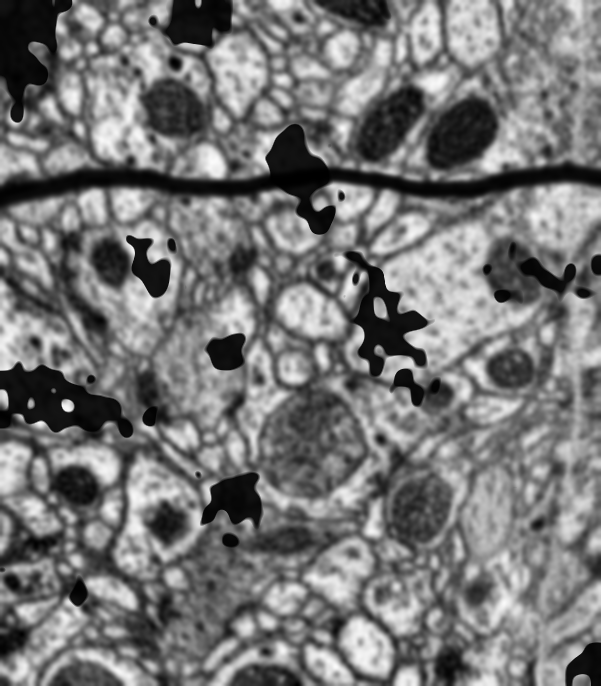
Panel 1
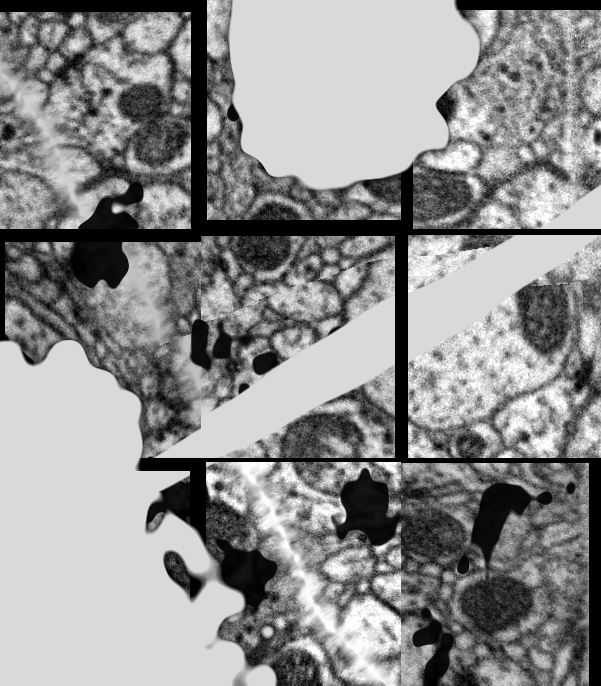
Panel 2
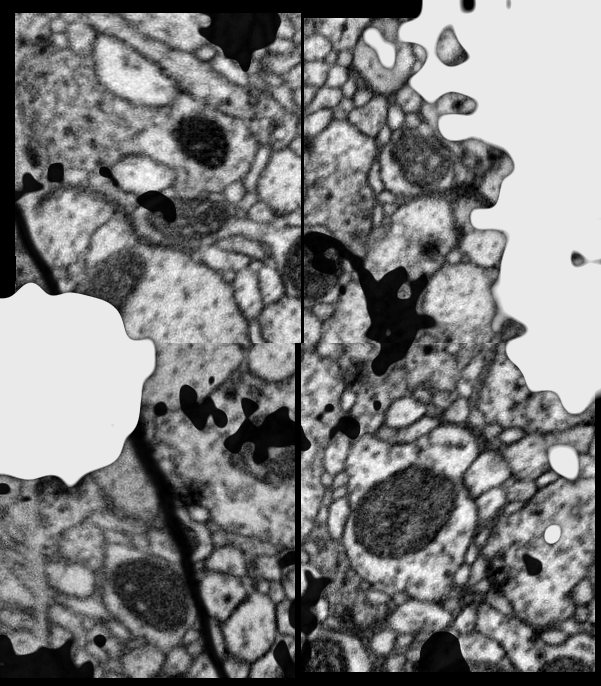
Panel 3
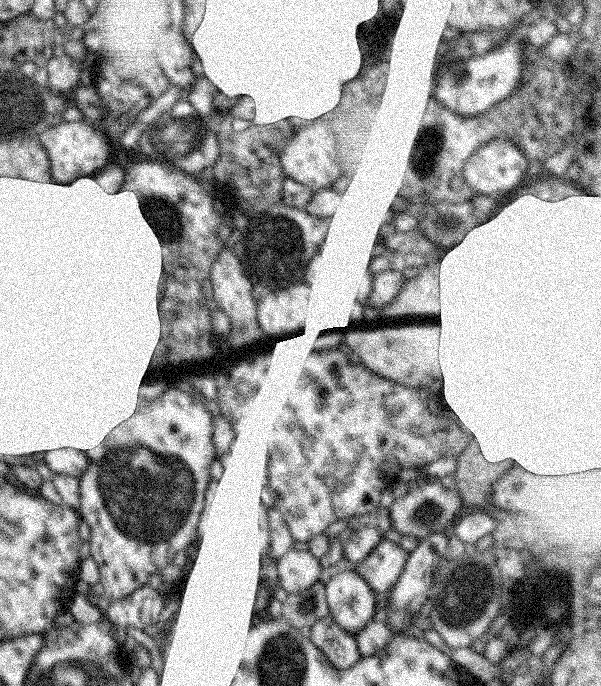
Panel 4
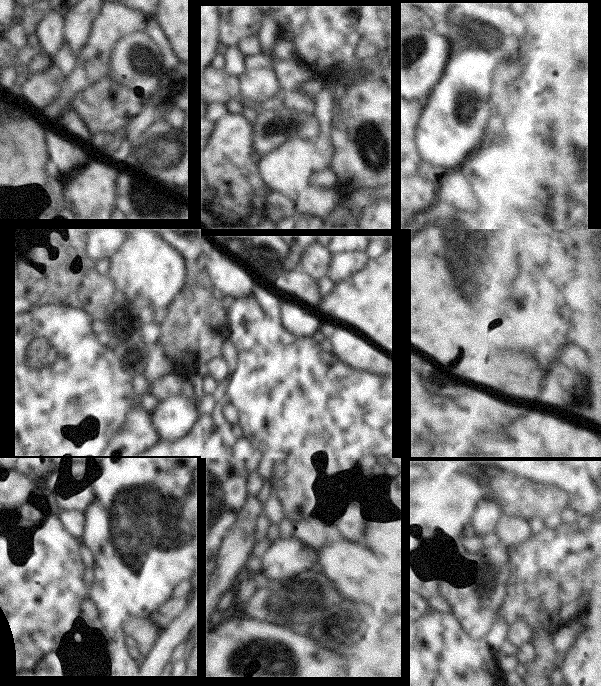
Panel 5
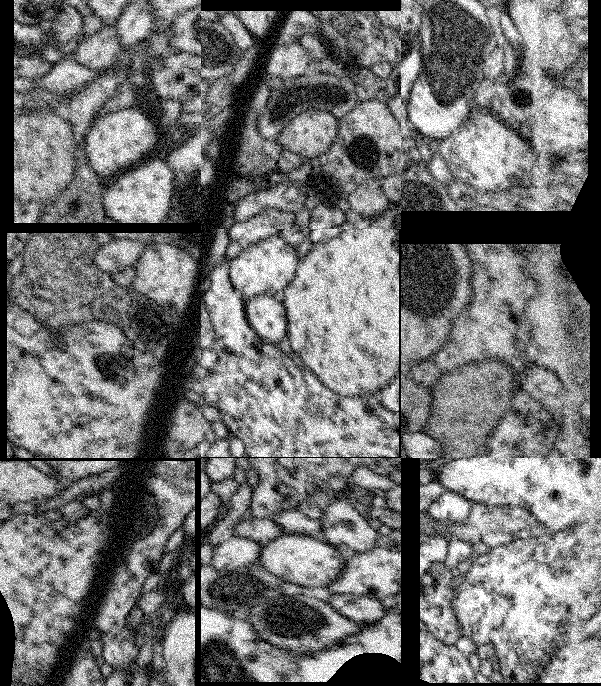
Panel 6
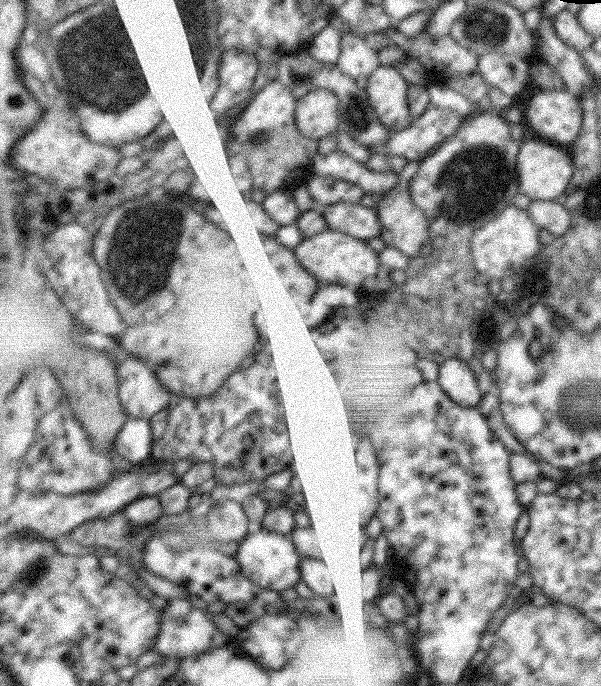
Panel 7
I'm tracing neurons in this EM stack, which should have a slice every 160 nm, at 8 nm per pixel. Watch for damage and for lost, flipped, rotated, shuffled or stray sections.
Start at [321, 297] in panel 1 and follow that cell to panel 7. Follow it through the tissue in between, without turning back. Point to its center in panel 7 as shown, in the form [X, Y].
[337, 260]

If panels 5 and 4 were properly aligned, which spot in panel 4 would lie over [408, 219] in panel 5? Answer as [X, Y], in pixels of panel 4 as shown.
[451, 234]

